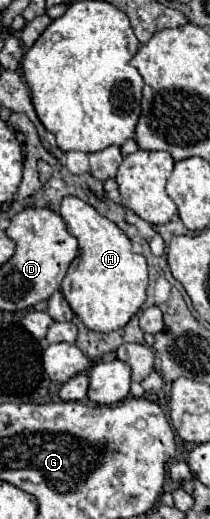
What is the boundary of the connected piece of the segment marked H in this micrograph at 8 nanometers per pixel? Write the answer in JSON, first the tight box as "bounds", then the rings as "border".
{"bounds":[60,197,146,333],"border":[[[64,197],[60,215],[80,245],[80,253],[74,263],[70,263],[60,287],[64,299],[82,319],[82,323],[92,331],[108,333],[124,327],[146,301],[146,259],[132,251],[130,239],[122,229],[118,229],[116,223],[102,217],[94,207],[80,201],[78,197]]]}

